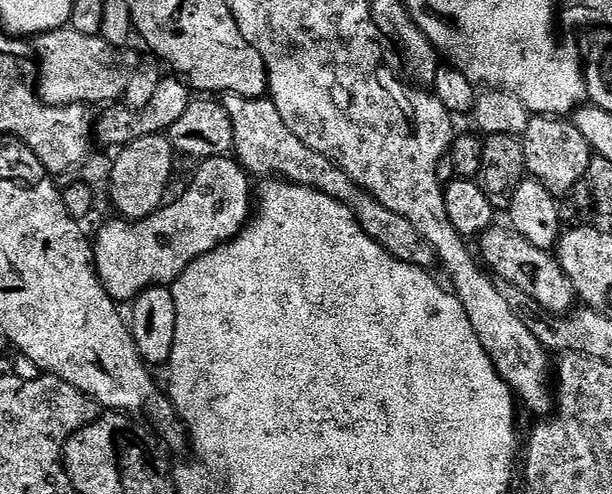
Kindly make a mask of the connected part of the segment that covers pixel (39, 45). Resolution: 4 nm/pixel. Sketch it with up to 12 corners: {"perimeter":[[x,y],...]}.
{"perimeter":[[102,35],[35,37],[50,106],[108,106],[134,71]]}

